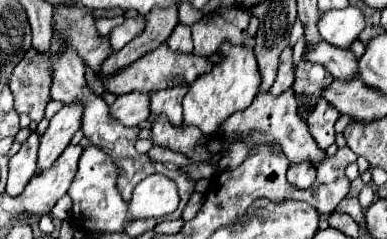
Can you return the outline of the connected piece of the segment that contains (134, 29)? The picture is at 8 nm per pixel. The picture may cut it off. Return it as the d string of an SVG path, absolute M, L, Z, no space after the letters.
M137 17L137 19L125 19L123 25L115 27L115 29L109 33L111 49L113 49L113 51L121 51L121 49L143 29L143 23L145 23L145 19L143 19L143 17Z

